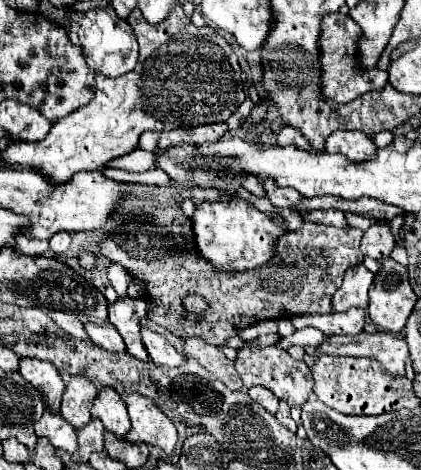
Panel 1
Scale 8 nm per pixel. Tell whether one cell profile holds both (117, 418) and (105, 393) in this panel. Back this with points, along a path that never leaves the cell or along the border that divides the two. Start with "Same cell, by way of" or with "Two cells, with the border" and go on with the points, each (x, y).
Same cell, by way of (109, 406)

